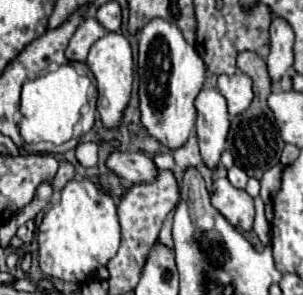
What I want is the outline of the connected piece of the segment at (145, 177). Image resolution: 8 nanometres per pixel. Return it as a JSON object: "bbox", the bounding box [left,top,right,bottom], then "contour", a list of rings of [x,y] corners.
{"bbox":[106,150,158,184],"contour":[[[114,150],[106,162],[128,184],[150,184],[158,176],[154,160],[142,152],[122,152]]]}

